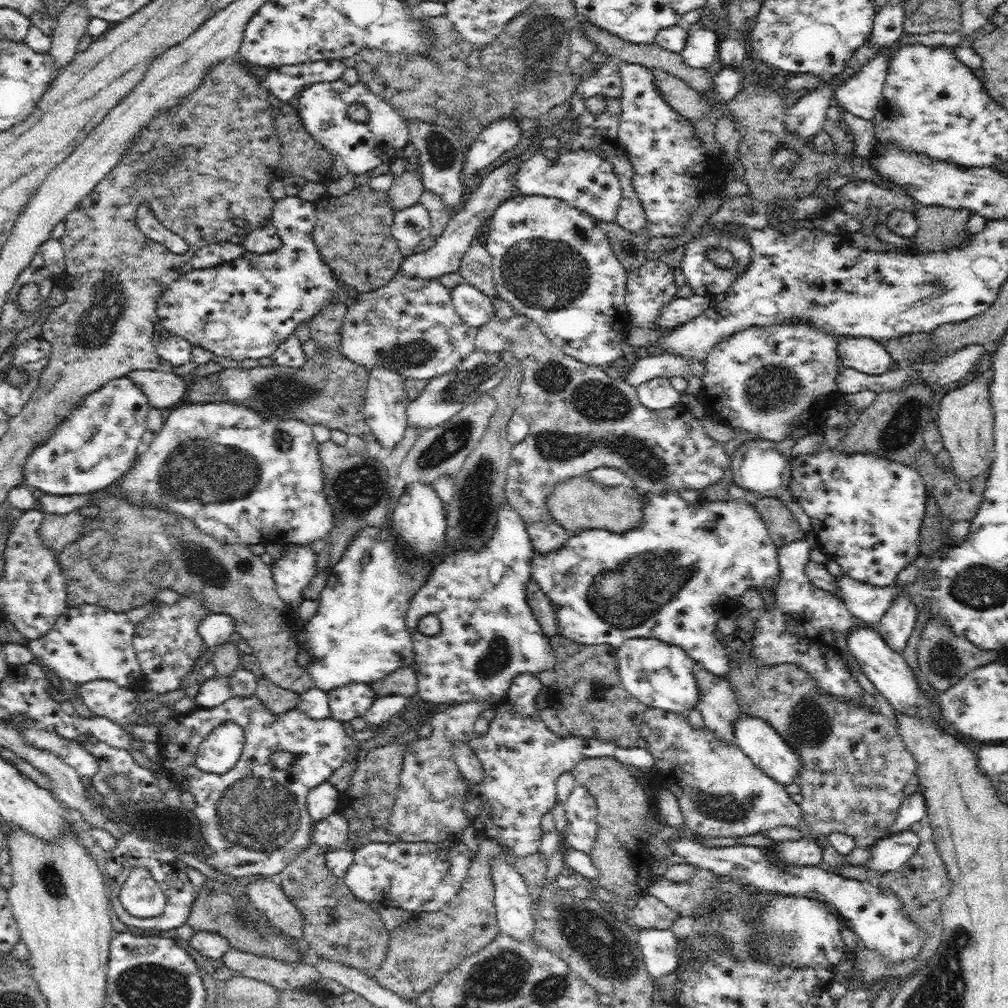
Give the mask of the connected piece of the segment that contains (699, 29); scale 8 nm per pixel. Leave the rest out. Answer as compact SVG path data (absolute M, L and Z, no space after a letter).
M698 22L688 25L689 36L681 50L683 59L692 68L708 68L718 61L718 44L722 37Z

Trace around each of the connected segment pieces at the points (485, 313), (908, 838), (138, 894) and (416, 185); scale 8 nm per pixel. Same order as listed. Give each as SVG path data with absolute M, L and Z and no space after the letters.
M469 283L454 287L451 293L456 313L468 325L481 327L495 315L492 298Z
M903 830L877 840L872 846L872 858L864 868L879 872L896 872L916 853L919 843L916 832Z
M133 867L119 892L123 907L132 916L152 918L165 909L165 894L158 881L144 867Z
M407 170L394 178L392 186L386 192L394 212L419 202L422 196L423 182L418 171Z

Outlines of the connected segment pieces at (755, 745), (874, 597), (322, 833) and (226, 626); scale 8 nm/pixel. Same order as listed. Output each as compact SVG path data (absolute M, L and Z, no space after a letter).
M740 714L734 726L734 735L736 735L736 745L762 772L766 772L768 776L779 781L785 787L797 782L801 774L800 756L788 746L784 738L775 732L766 720Z
M847 574L836 577L836 595L844 600L848 611L868 624L879 622L898 594L896 585L875 587L850 578Z
M342 811L332 813L313 825L312 840L322 853L330 853L338 848L344 848L343 844L347 839L348 817L344 817Z
M209 613L200 620L198 633L200 633L200 639L204 640L204 650L200 657L206 656L208 651L214 652L220 645L228 642L230 635L235 632L234 622L232 616L222 613Z

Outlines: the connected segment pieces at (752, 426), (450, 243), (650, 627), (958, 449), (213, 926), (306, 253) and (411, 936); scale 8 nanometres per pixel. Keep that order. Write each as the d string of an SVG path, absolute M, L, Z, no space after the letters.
M784 321L771 327L750 327L735 332L712 347L705 360L706 373L701 379L703 386L695 396L705 406L706 417L736 431L746 430L759 434L762 439L783 441L800 426L794 421L797 416L810 410L816 399L827 397L838 389L836 376L844 367L839 360L838 343L836 335L800 321Z
M521 154L515 159L506 161L488 174L484 174L480 184L472 192L470 191L467 201L458 208L456 214L451 216L448 226L437 238L436 244L420 254L412 254L403 258L399 271L406 277L416 277L416 279L428 281L438 279L445 274L458 273L462 258L470 250L472 242L476 240L476 237L482 237L486 232L486 226L492 213L500 204L514 197L514 192L518 191L515 185L515 174L522 159L526 158Z
M668 490L664 492L640 492L642 495L642 505L644 505L643 509L643 523L638 524L636 528L630 528L624 532L616 533L610 532L608 529L604 528L586 528L584 530L578 530L578 532L569 534L568 542L562 546L562 548L556 548L556 550L552 550L550 554L538 554L534 549L534 556L532 556L532 578L536 580L538 585L544 594L548 596L550 601L552 601L552 607L554 607L554 614L556 615L556 627L558 627L558 634L566 637L568 639L574 640L574 642L585 644L585 645L597 645L597 644L609 644L613 647L619 647L625 640L634 639L634 638L657 638L658 640L662 640L665 643L672 644L674 646L680 647L686 651L686 654L690 656L690 658L694 659L698 666L704 667L706 670L712 672L712 674L716 674L716 676L725 676L726 672L730 669L730 665L728 665L728 655L726 655L726 647L722 645L722 641L716 639L716 629L717 622L720 617L730 617L733 615L733 610L738 604L741 602L741 596L746 592L749 588L756 589L758 594L761 594L766 587L773 588L773 593L775 594L775 588L777 587L777 582L780 574L780 565L778 562L778 547L774 544L770 533L768 532L766 523L762 521L760 514L756 511L756 507L753 503L748 502L747 500L734 500L730 497L725 501L699 501L698 504L691 504L687 500L684 500L678 490Z
M975 375L978 377L968 385L953 389L943 396L936 419L943 445L951 458L951 470L964 480L972 480L980 474L987 476L994 462L992 405L988 396L990 382L988 375Z
M212 893L205 897L200 895L195 898L186 923L194 929L194 932L216 931L227 938L232 947L244 952L275 958L292 964L300 964L302 961L302 957L298 955L300 954L298 947L290 945L278 933L278 928L271 925L266 916L254 907L254 903L249 898L240 901L228 893Z
M298 195L288 196L275 202L270 222L278 230L282 245L278 251L270 254L244 252L240 258L232 262L222 262L220 266L184 273L180 279L174 280L163 290L157 308L158 325L178 337L190 341L192 346L198 345L212 351L215 356L229 356L234 360L264 356L272 357L278 345L290 336L302 322L309 324L327 303L340 301L344 306L353 304L351 294L358 294L344 285L333 269L322 259L319 249L314 243L312 234L317 220L314 202L306 201Z
M483 835L479 836L479 842L480 849L470 864L468 874L464 878L458 894L442 910L419 912L416 914L416 924L414 924L414 918L410 917L407 921L403 921L402 924L393 928L388 934L388 950L386 950L386 956L384 956L384 960L382 960L382 964L374 977L380 986L392 990L392 993L400 995L406 1001L414 1003L425 991L433 989L444 974L452 968L456 968L460 964L460 960L490 944L501 932L496 918L493 901L495 888L490 870L492 870L493 861L502 858L503 850L495 840Z

